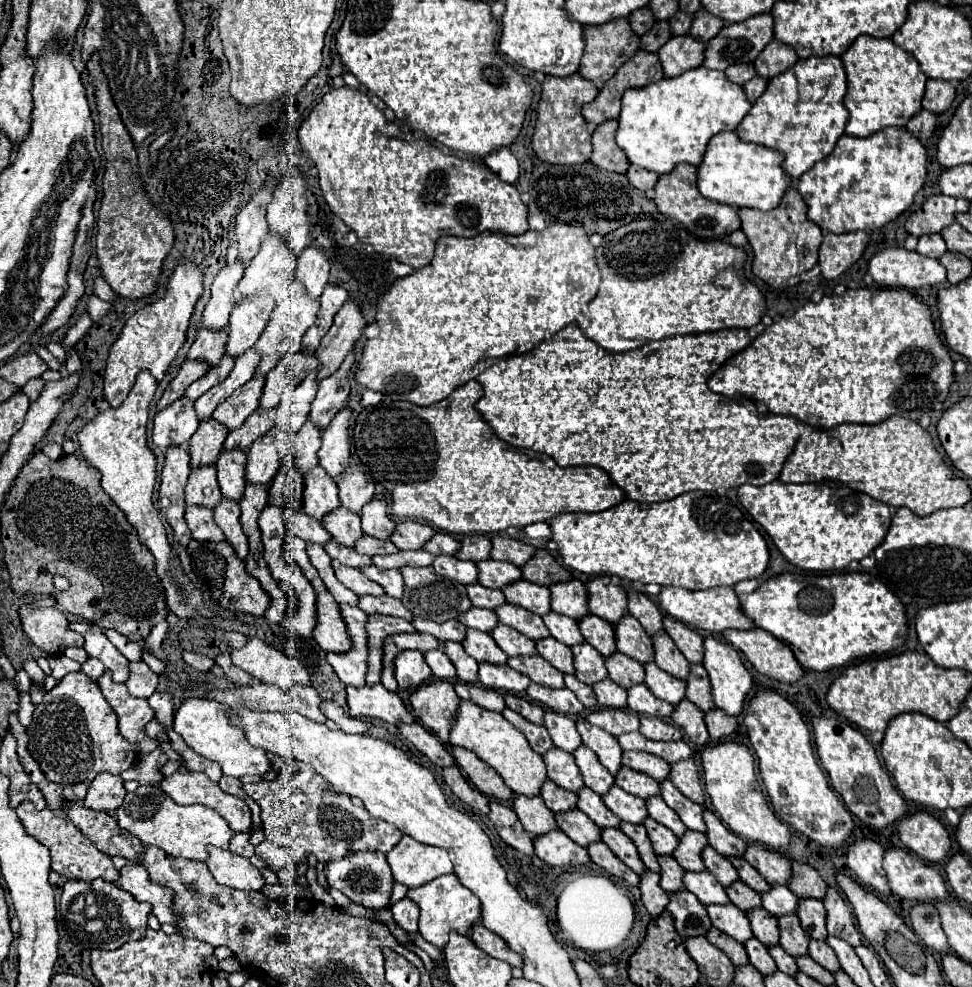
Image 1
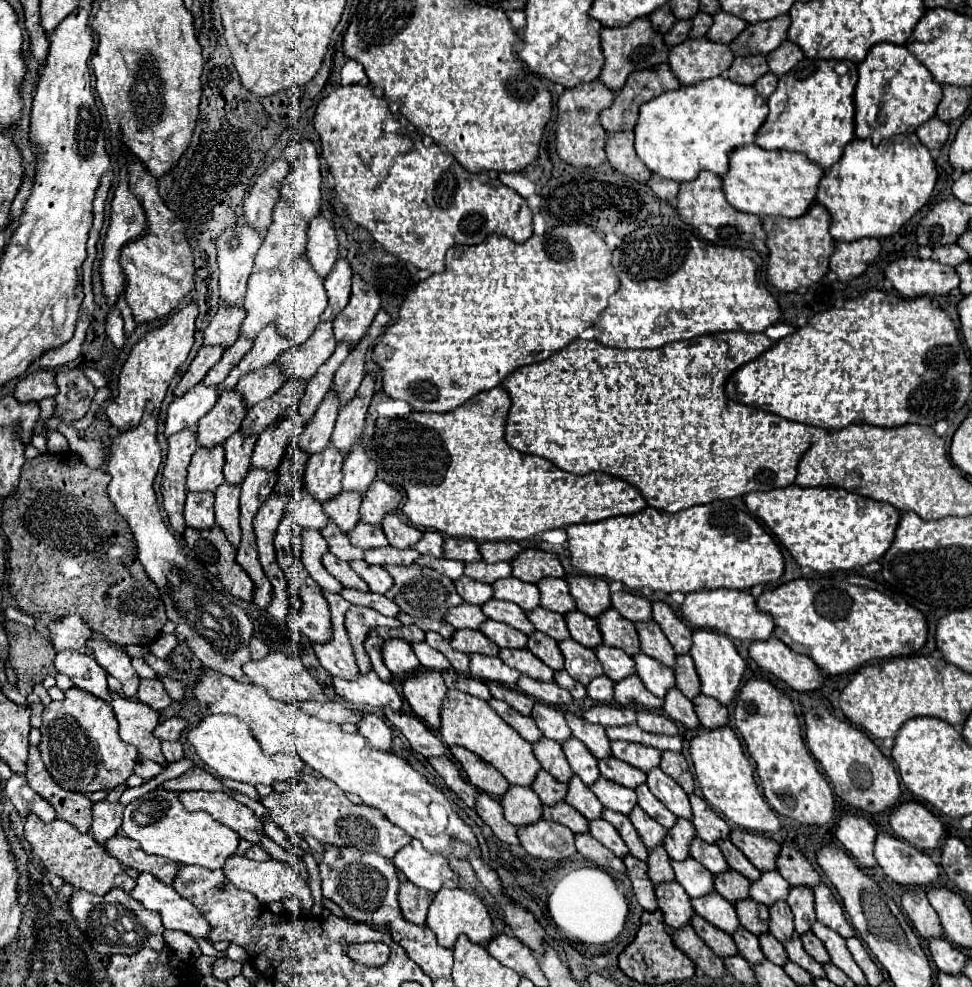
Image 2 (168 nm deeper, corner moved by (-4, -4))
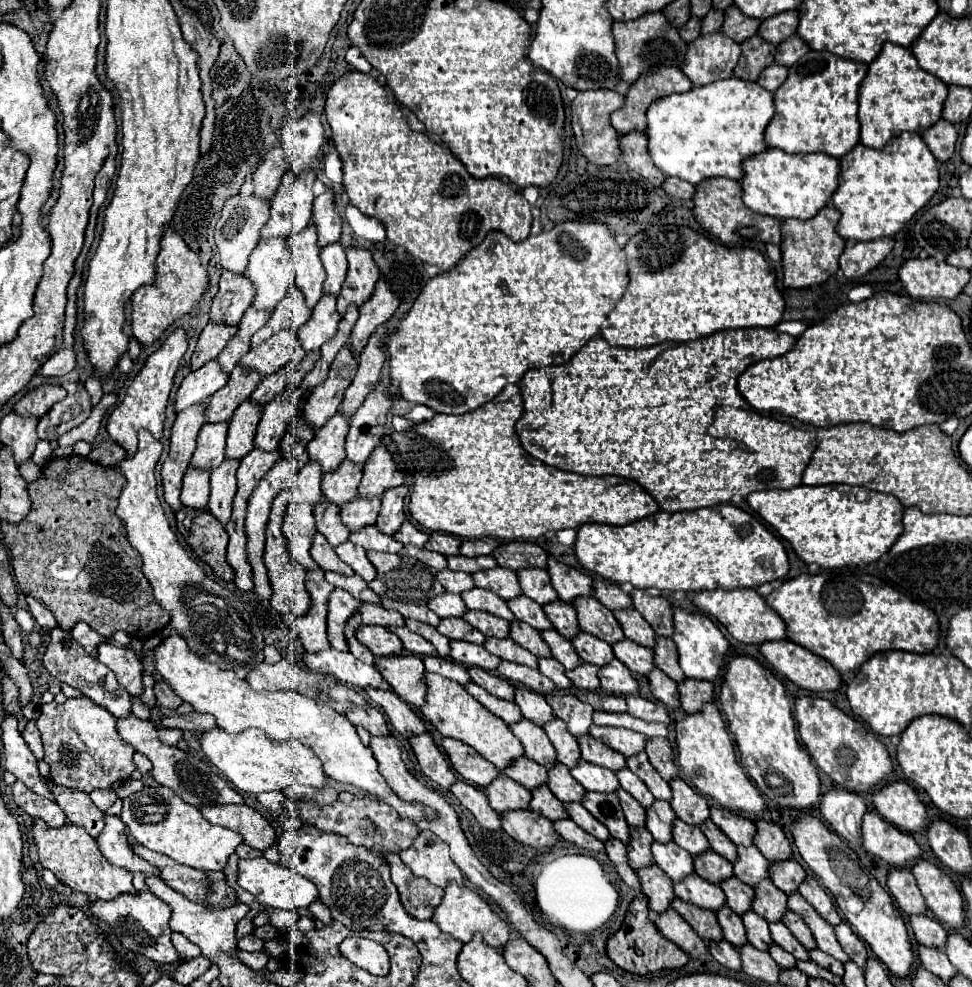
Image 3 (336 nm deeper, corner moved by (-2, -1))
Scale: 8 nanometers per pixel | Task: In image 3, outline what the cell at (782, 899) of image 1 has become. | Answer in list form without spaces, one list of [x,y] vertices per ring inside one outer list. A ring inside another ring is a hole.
[[[737,846],[737,860],[733,862],[733,874],[749,884],[755,886],[763,878],[769,878],[769,860],[755,846]]]

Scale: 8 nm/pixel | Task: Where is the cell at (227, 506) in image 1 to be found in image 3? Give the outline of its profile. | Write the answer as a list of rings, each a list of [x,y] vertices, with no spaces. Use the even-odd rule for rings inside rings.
[[[225,458],[211,472],[211,496],[209,496],[209,512],[225,526],[231,516],[231,502],[237,492],[235,472],[239,468],[237,460]]]

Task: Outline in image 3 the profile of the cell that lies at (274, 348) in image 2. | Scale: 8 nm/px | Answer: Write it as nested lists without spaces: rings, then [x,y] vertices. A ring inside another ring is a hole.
[[[293,282],[285,294],[285,298],[275,306],[269,322],[257,330],[251,338],[251,346],[259,346],[265,338],[273,336],[275,332],[283,330],[283,328],[295,328],[299,330],[307,320],[311,318],[311,310],[305,304],[305,296],[301,292],[301,288],[297,286],[297,282]]]

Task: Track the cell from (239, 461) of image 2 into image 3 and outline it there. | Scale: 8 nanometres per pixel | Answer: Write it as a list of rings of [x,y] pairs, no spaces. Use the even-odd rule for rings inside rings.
[[[245,400],[239,404],[239,408],[233,412],[233,418],[229,422],[225,456],[241,460],[245,454],[249,454],[255,448],[253,438],[255,438],[261,412],[263,408],[253,400]]]

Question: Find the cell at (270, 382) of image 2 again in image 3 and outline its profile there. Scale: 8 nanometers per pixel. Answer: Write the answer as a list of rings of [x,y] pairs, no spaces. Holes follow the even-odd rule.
[[[281,330],[273,336],[269,336],[259,346],[251,348],[243,358],[241,364],[249,366],[253,370],[259,370],[261,376],[267,376],[271,372],[277,372],[281,366],[285,366],[291,360],[299,360],[305,356],[305,350],[301,346],[301,340],[297,338],[295,330]]]

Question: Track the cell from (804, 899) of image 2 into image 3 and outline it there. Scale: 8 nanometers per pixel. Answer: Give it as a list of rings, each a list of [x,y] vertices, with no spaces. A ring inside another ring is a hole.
[[[789,858],[789,860],[779,860],[779,862],[771,862],[769,866],[769,878],[773,880],[775,886],[779,886],[785,894],[791,894],[797,890],[797,886],[801,884],[801,878],[805,878],[805,870],[803,866]]]

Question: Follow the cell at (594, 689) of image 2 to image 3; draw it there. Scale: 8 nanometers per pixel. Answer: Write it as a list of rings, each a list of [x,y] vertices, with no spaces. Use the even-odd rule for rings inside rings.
[[[579,664],[573,670],[565,670],[565,676],[571,680],[571,684],[579,690],[597,690],[599,682],[597,682],[597,666],[593,664]]]

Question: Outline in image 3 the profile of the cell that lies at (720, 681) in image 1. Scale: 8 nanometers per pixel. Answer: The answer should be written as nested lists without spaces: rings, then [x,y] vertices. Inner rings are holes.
[[[673,608],[673,642],[679,652],[679,666],[689,678],[701,678],[713,682],[719,678],[721,668],[725,664],[725,656],[729,650],[729,642],[721,634],[721,630],[705,616],[697,612],[687,612],[683,608]]]

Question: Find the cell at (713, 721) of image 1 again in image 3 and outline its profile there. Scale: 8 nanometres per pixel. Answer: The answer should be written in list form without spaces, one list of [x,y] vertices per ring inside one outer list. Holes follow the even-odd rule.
[[[685,678],[679,684],[679,702],[687,714],[701,710],[703,702],[713,702],[713,684],[709,680]]]

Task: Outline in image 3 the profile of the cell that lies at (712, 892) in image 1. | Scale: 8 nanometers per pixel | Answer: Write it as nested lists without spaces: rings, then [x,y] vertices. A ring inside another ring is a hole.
[[[653,842],[651,844],[651,854],[655,864],[673,880],[681,880],[689,874],[693,874],[693,856],[687,854],[687,850],[683,850],[681,846],[677,846],[675,842]]]

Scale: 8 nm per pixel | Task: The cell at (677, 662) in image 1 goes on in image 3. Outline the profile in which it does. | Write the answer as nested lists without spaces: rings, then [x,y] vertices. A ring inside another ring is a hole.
[[[635,608],[613,610],[613,614],[615,614],[617,622],[621,624],[625,638],[629,638],[633,642],[639,642],[639,644],[643,644],[647,648],[653,648],[655,632],[653,632],[653,628],[645,622],[645,618]]]

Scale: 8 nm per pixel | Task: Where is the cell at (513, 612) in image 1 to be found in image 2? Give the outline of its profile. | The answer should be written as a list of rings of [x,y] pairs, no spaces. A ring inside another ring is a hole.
[[[493,599],[487,605],[483,605],[481,609],[483,609],[483,613],[487,613],[489,619],[503,621],[503,623],[507,623],[507,625],[523,631],[525,635],[531,635],[531,633],[537,631],[535,625],[527,619],[527,613],[519,605],[515,605],[515,603]]]

